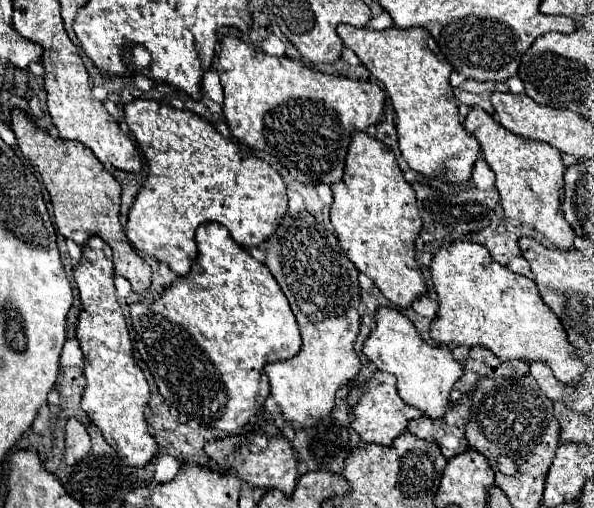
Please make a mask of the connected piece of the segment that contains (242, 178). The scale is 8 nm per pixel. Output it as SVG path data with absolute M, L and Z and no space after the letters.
M135 99L125 103L123 121L135 135L149 165L149 175L133 199L125 225L125 235L137 251L167 263L175 275L187 275L191 269L191 253L195 253L193 237L199 225L209 221L225 225L241 247L257 247L275 231L277 219L287 211L287 189L281 175L269 163L245 153L239 143L225 139L207 119L187 109L175 109L165 101Z

